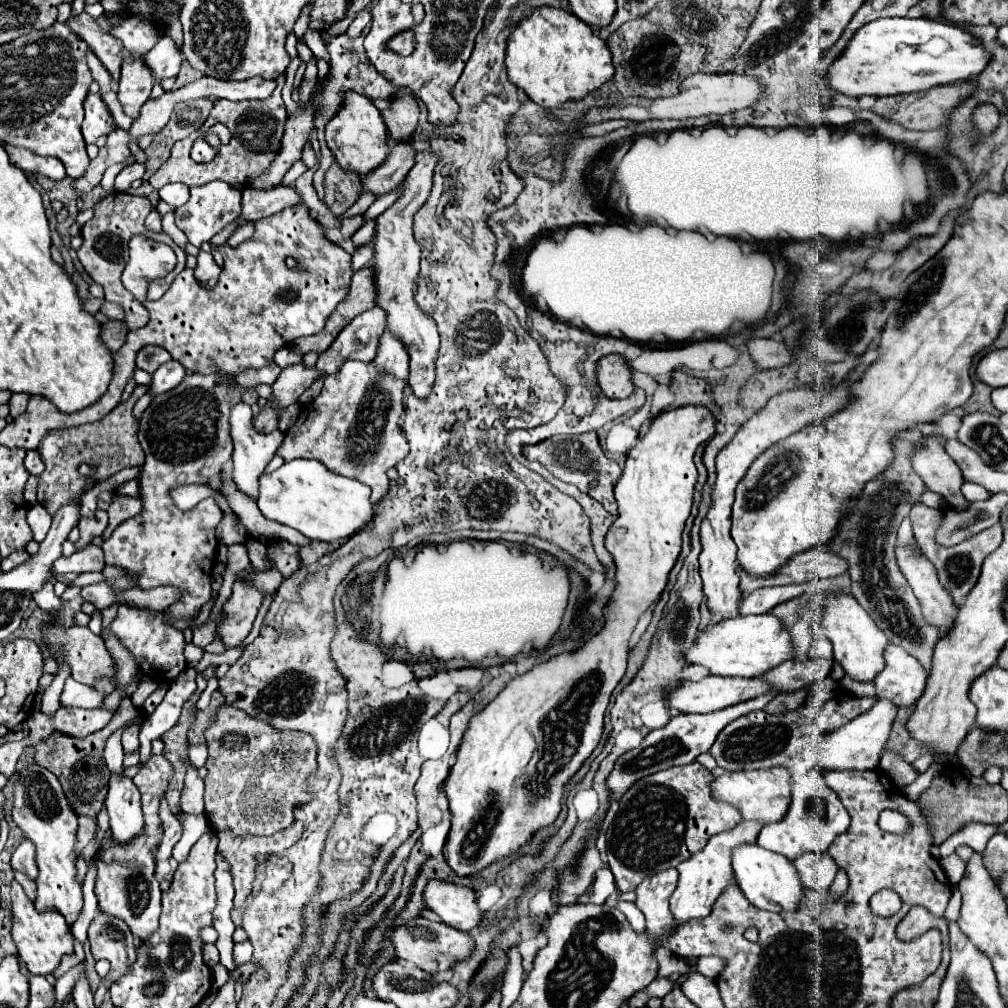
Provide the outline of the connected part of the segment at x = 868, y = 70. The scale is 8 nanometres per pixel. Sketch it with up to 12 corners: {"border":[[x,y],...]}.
{"border":[[876,19],[826,71],[860,97],[926,91],[990,61],[966,29]]}

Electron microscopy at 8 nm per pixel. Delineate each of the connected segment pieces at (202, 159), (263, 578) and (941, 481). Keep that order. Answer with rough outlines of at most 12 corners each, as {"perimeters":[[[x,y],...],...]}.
{"perimeters":[[[198,137],[192,147],[192,159],[208,163],[217,151],[204,137]],[[248,567],[224,605],[218,633],[236,647],[252,629],[264,597],[282,583],[276,567]],[[924,435],[910,453],[912,469],[952,507],[968,507],[962,473],[946,437]]]}

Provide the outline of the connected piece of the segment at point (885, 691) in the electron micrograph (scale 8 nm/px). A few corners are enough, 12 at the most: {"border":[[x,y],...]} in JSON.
{"border":[[902,647],[884,649],[876,697],[914,705],[924,667]]}

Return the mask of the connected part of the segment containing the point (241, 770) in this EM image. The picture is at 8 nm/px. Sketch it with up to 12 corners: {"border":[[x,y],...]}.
{"border":[[234,707],[210,719],[212,831],[272,835],[308,801],[316,743]]}

